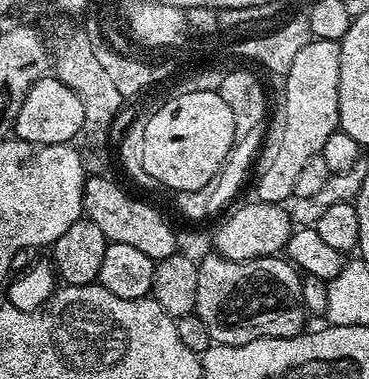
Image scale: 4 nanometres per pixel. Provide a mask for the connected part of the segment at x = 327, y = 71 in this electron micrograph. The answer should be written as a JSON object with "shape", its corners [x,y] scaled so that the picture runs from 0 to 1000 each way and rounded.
{"shape":[[[846,103],[799,150],[767,201],[772,216],[772,327],[751,367],[751,391],[729,433],[696,472],[699,536],[770,538],[797,522],[799,478],[810,470],[821,433],[870,404],[875,380],[897,351],[919,343],[919,161],[924,119],[916,108]]]}

